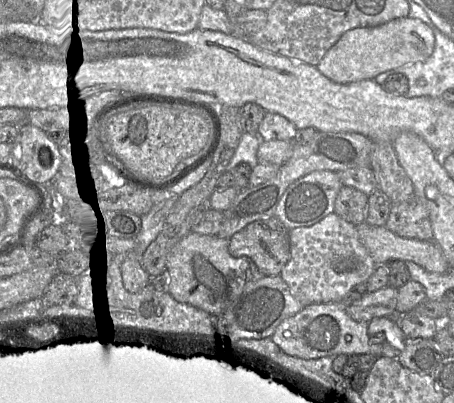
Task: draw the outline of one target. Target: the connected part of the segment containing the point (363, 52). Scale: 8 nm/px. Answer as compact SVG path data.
M400 17L373 27L358 27L344 32L339 40L325 53L317 69L330 80L347 84L365 79L375 79L381 73L397 67L426 61L433 53L435 38L432 29L417 18Z

